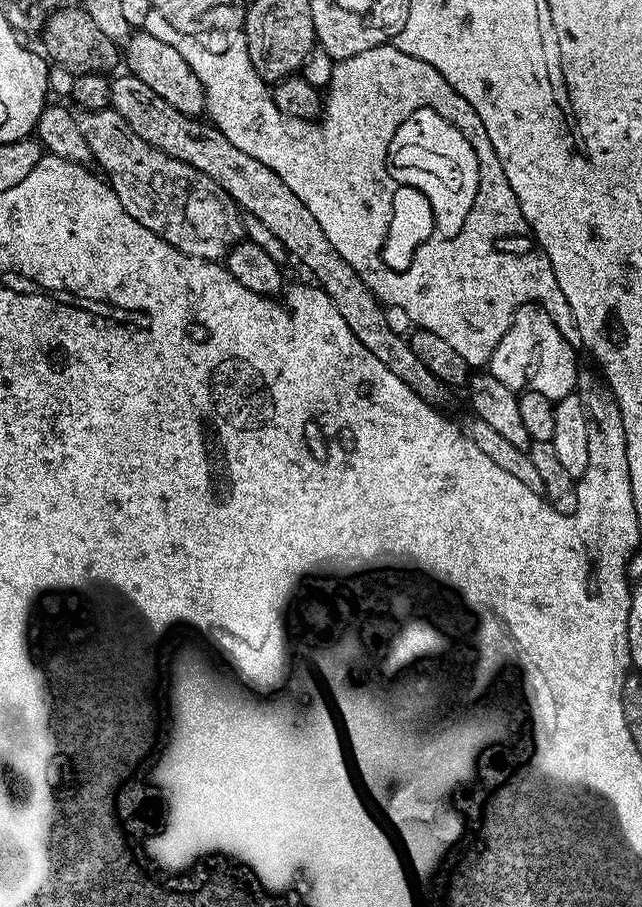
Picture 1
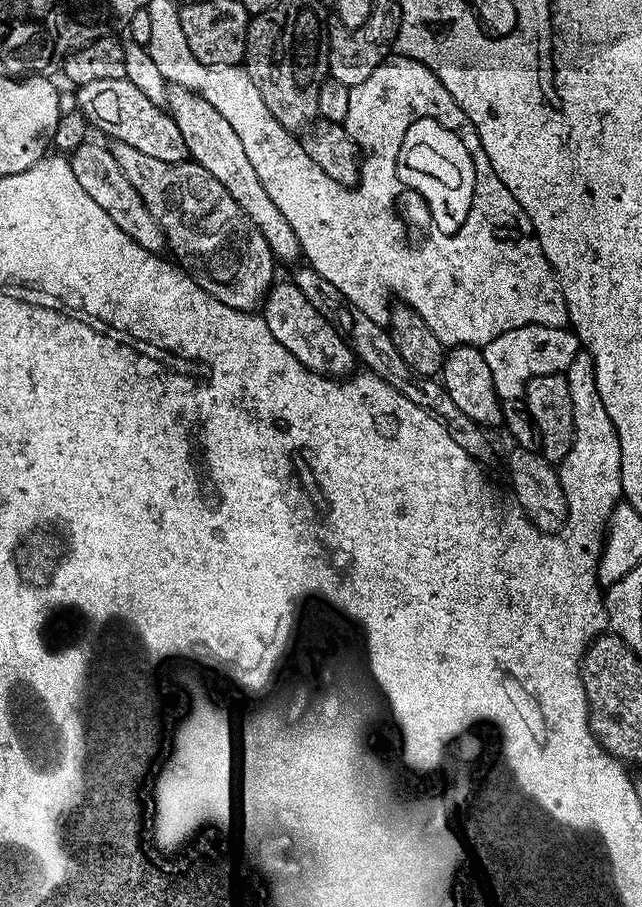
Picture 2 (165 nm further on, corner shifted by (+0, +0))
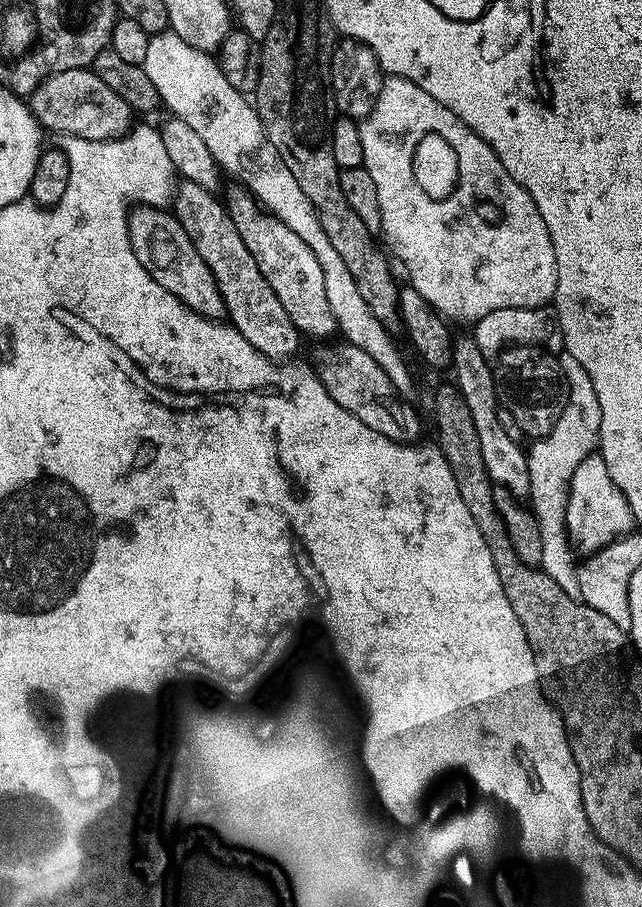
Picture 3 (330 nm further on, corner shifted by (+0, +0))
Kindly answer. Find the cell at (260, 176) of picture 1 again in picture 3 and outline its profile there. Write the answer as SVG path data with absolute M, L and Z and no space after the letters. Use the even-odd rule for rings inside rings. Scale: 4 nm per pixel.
M88 68L56 72L31 93L30 107L41 128L49 133L69 132L75 139L114 140L128 135L134 124L131 106Z

